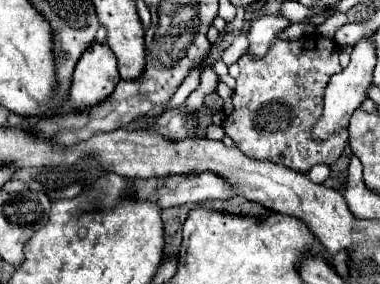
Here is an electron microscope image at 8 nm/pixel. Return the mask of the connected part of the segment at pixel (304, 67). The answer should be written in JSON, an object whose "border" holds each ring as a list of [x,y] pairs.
{"border":[[[313,36],[297,40],[277,38],[263,58],[253,58],[251,54],[239,58],[241,74],[233,92],[235,112],[225,118],[223,128],[245,156],[283,164],[303,174],[315,164],[333,164],[341,156],[349,138],[347,128],[331,134],[327,140],[315,140],[311,136],[313,126],[323,114],[325,86],[333,74],[343,70],[339,64],[339,46],[329,36],[319,38],[317,48],[313,46]]]}

